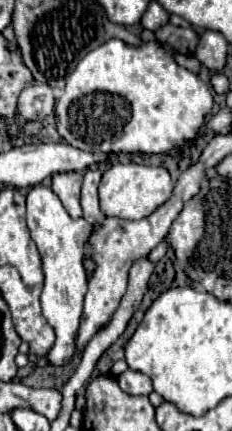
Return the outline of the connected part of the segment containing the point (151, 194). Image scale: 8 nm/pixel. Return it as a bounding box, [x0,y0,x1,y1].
[99,163,173,221]

